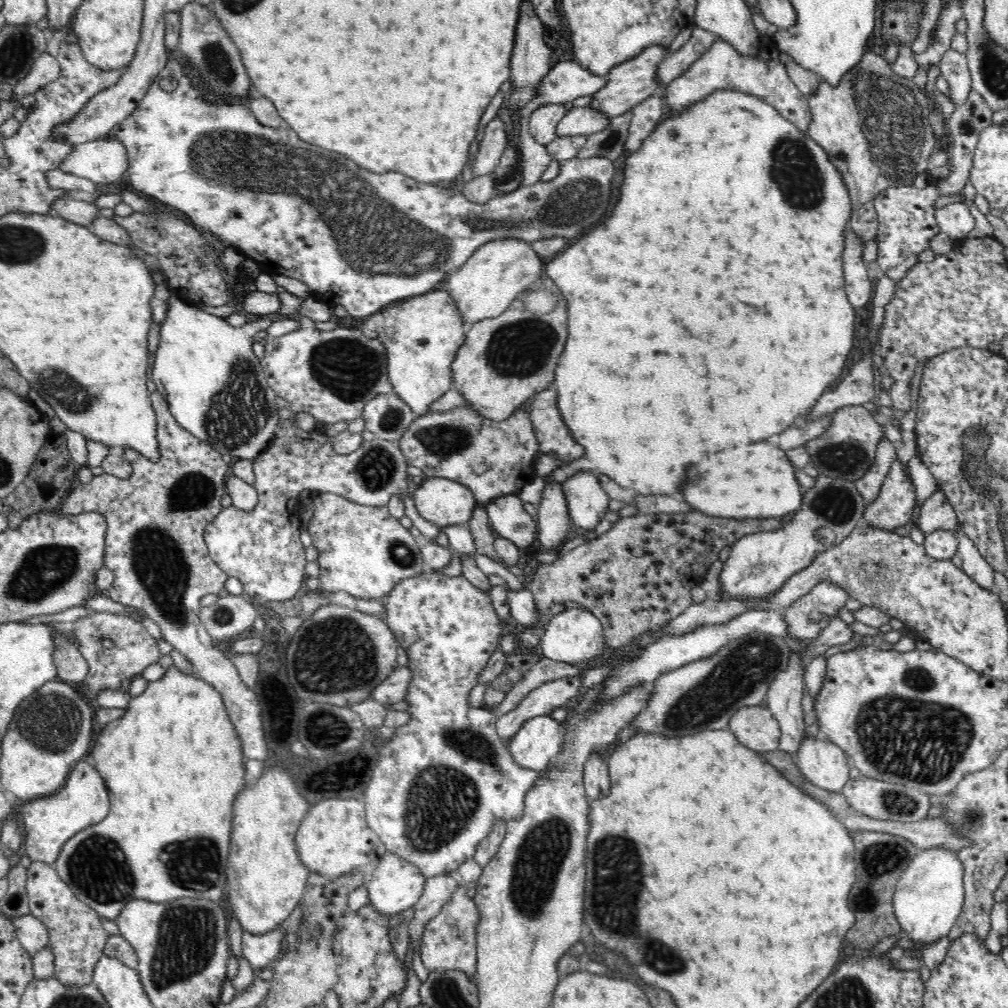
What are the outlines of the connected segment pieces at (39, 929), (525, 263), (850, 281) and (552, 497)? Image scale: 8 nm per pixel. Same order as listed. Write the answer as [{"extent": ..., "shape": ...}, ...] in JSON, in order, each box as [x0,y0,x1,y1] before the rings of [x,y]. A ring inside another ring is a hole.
[{"extent":[12,913,49,957],"shape":[[[28,913],[20,918],[12,918],[18,941],[25,946],[26,953],[32,957],[41,952],[49,942],[49,932],[40,919]]]},{"extent":[447,237,542,327],"shape":[[[494,237],[480,243],[454,272],[448,275],[447,291],[456,301],[466,327],[496,317],[518,294],[542,277],[542,261],[530,244],[520,237]]]},{"extent":[842,230,874,309],"shape":[[[846,230],[846,243],[842,253],[843,292],[850,306],[858,309],[871,302],[874,281],[868,276],[868,266],[862,259],[864,242],[859,242],[857,236],[853,236]]]},{"extent":[537,480,573,550],"shape":[[[553,480],[543,490],[537,508],[538,542],[544,550],[557,550],[573,534],[570,532],[570,516],[566,495]]]}]

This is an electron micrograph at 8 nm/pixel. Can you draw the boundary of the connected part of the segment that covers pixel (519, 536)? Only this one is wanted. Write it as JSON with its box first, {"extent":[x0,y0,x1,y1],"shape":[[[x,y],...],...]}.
{"extent":[483,495,536,549],"shape":[[[517,495],[492,498],[492,502],[483,508],[488,513],[491,527],[499,536],[511,540],[519,549],[527,548],[534,542],[536,522]]]}

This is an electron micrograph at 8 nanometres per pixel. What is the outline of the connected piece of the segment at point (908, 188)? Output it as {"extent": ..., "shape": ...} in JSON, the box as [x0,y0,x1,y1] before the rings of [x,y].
{"extent":[874,176,940,280],"shape":[[[929,176],[929,183],[923,189],[918,189],[909,183],[886,185],[874,196],[874,210],[878,217],[877,258],[879,267],[892,280],[904,278],[919,260],[918,254],[929,248],[930,239],[940,233],[934,202],[940,196],[940,185]]]}

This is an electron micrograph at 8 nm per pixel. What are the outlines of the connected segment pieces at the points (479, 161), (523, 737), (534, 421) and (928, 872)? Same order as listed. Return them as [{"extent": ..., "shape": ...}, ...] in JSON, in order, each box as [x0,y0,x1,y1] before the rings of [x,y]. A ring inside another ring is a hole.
[{"extent":[472,115,507,176],"shape":[[[498,115],[484,128],[482,141],[478,146],[477,157],[472,167],[473,176],[493,175],[500,164],[502,153],[507,148],[506,124]]]},{"extent":[508,715,559,769],"shape":[[[546,715],[528,718],[508,740],[508,748],[522,768],[543,769],[559,750],[558,721]]]},{"extent":[526,387,585,466],"shape":[[[553,387],[544,389],[532,397],[526,410],[541,452],[554,454],[562,461],[562,466],[571,466],[582,459],[585,454],[584,447],[577,443],[566,426]]]},{"extent":[891,848,962,942],"shape":[[[942,848],[920,851],[911,860],[895,882],[891,900],[891,914],[908,938],[914,942],[936,942],[948,936],[962,909],[962,880],[958,880],[962,872],[958,858]]]}]

